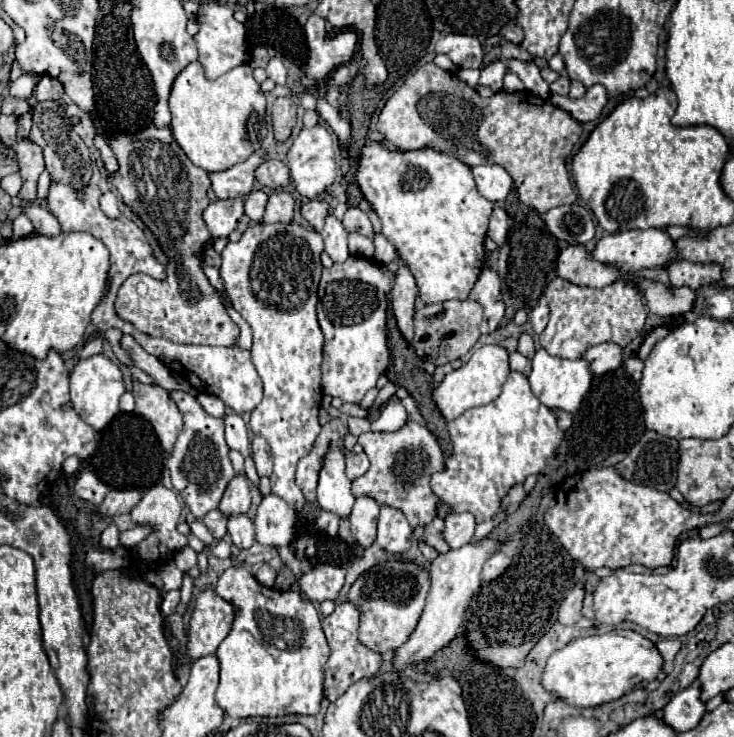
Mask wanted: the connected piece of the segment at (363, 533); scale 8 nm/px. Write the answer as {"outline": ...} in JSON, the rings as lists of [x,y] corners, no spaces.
{"outline":[[[357,498],[353,512],[349,516],[351,522],[351,532],[355,540],[367,548],[375,542],[377,536],[377,518],[379,518],[379,504],[373,498]]]}

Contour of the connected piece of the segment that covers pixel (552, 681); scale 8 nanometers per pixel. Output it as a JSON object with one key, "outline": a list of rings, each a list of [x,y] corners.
{"outline":[[[611,630],[607,634],[575,638],[557,650],[543,672],[545,690],[573,706],[599,706],[621,698],[639,684],[647,686],[663,670],[663,656],[651,640],[633,630]]]}

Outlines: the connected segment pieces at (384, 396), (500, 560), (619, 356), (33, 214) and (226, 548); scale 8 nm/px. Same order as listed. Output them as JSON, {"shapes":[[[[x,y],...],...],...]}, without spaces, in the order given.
{"shapes":[[[[389,382],[385,388],[381,388],[379,394],[377,394],[377,398],[375,398],[375,402],[373,402],[373,406],[371,406],[369,410],[379,410],[379,408],[389,400],[389,398],[395,396],[395,390],[397,390],[397,386],[391,384],[391,382]]],[[[503,552],[493,554],[493,556],[485,562],[485,566],[483,566],[483,580],[485,580],[485,582],[491,582],[493,578],[501,576],[501,574],[509,568],[509,562],[511,562],[511,558],[505,556]]],[[[603,342],[603,344],[589,348],[583,354],[583,358],[591,362],[593,374],[605,374],[605,372],[611,372],[623,364],[623,350],[625,348],[615,342]]],[[[27,204],[25,214],[27,214],[29,220],[33,222],[37,234],[49,236],[49,238],[61,234],[61,226],[59,226],[57,218],[55,218],[47,208],[43,208],[41,204]]],[[[219,540],[211,546],[209,554],[215,556],[215,558],[231,558],[231,544],[225,542],[225,540]]]]}

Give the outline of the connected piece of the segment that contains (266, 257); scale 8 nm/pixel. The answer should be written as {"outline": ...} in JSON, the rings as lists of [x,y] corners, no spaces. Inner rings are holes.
{"outline":[[[255,224],[245,230],[239,242],[227,242],[221,252],[223,264],[219,268],[221,278],[225,280],[225,288],[231,300],[231,306],[247,320],[253,330],[253,348],[251,362],[257,368],[263,380],[263,400],[251,412],[249,426],[255,436],[263,436],[273,452],[273,474],[271,474],[271,490],[275,496],[283,498],[295,510],[303,510],[305,496],[299,486],[295,486],[295,468],[297,462],[309,454],[317,434],[321,432],[321,424],[317,420],[319,404],[321,404],[321,360],[323,360],[323,332],[317,322],[315,306],[317,306],[317,284],[321,278],[321,252],[323,238],[319,232],[311,228],[303,228],[299,224]]]}

